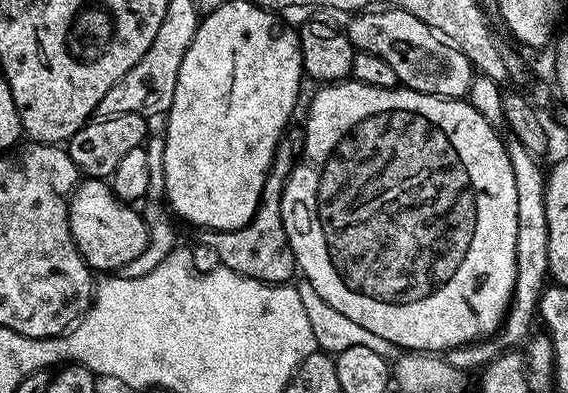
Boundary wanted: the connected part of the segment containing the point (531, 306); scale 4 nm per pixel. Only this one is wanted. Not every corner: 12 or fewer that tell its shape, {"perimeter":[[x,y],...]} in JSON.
{"perimeter":[[505,139],[518,193],[516,278],[500,329],[443,353],[465,372],[519,349],[548,282],[546,174]]}

